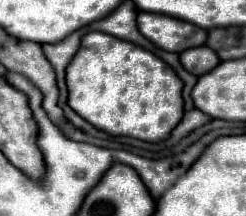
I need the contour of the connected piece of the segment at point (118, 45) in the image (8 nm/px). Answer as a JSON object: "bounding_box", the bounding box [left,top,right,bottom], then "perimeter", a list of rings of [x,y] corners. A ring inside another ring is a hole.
{"bounding_box":[67,31,183,143],"perimeter":[[[91,31],[67,67],[69,107],[93,127],[109,135],[125,135],[149,143],[165,141],[183,119],[183,81],[157,55],[113,35]]]}

